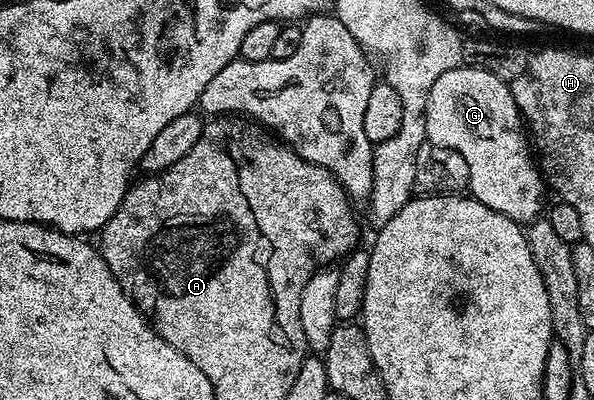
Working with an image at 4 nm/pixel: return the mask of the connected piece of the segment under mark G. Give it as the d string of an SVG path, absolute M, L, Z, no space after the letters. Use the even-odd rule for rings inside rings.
M466 65L441 73L441 77L433 81L433 89L427 91L425 129L427 143L432 148L443 153L456 151L465 157L465 162L469 167L469 191L477 201L481 201L481 205L489 205L489 209L509 217L520 225L530 225L540 218L544 210L545 180L533 158L533 147L529 142L523 117L513 101L513 93L506 82L483 68Z

